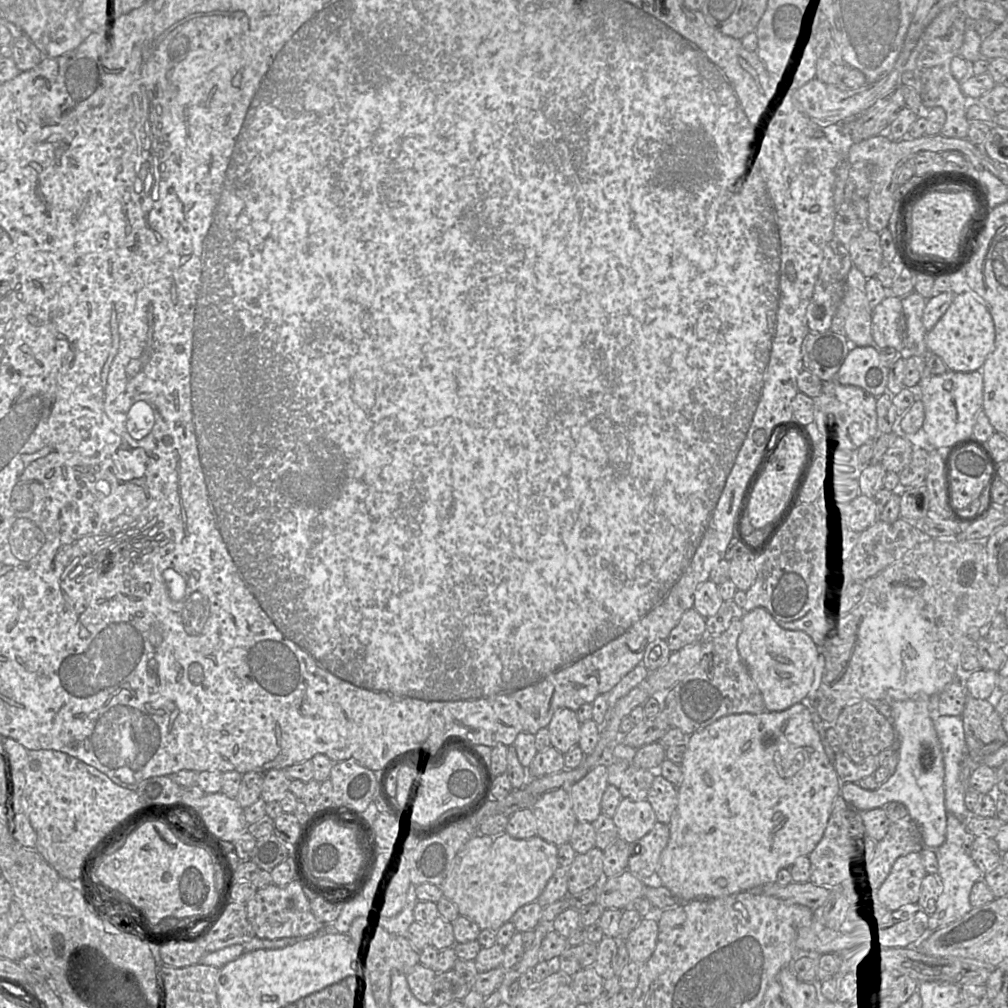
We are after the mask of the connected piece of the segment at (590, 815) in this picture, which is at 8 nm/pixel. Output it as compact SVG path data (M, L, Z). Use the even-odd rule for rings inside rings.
M597 765L569 787L578 822L594 822L601 814L601 799L607 786L607 766Z

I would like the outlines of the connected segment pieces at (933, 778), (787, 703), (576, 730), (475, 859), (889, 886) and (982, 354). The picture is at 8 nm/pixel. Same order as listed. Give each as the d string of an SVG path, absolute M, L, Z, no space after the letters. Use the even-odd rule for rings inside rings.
M914 698L892 702L891 721L898 736L899 761L893 775L876 790L866 790L857 783L844 783L840 796L853 807L869 811L882 808L889 802L900 802L906 806L909 818L918 826L923 846L937 849L946 838L948 812L945 807L943 752L934 726L934 698Z
M763 608L746 612L737 650L760 690L765 711L778 712L806 702L818 672L818 642L802 631L785 630Z
M562 708L557 710L549 725L551 745L565 754L573 746L578 745L581 722L574 710Z
M506 832L499 835L476 833L456 855L440 888L444 897L456 905L461 916L474 921L481 930L497 931L503 924L511 921L519 908L539 899L558 867L558 847L538 835L516 839Z
M920 852L899 857L880 889L881 903L891 910L917 904L926 874Z
M971 291L956 294L944 315L927 332L925 343L928 351L939 356L950 371L980 371L995 343L994 322L987 305Z

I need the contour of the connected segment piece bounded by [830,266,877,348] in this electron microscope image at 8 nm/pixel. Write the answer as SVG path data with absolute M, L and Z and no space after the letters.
M852 266L830 330L842 334L854 346L877 348L871 332L872 308L866 296L866 281L867 278Z

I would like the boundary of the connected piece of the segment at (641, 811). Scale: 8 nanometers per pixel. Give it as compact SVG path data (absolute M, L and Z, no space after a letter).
M622 798L612 816L618 838L631 844L649 833L657 823L655 812L647 800Z

